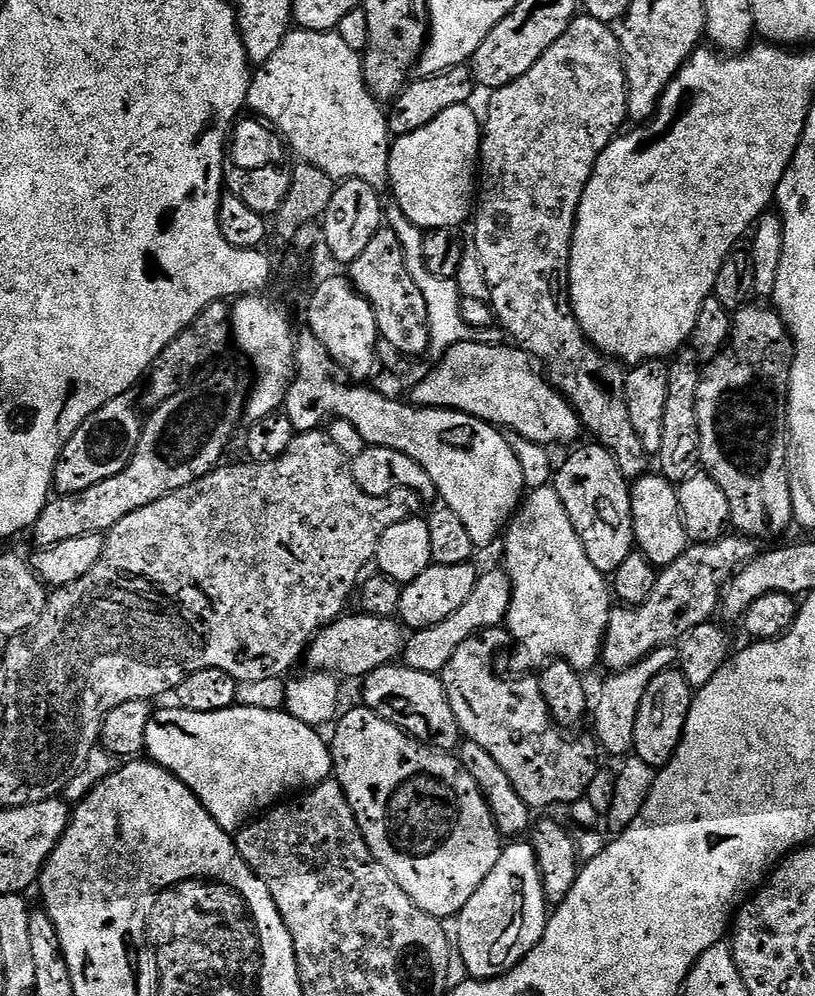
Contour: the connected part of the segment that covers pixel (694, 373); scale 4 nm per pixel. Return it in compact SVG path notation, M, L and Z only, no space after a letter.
M692 346L671 357L668 364L670 374L670 394L666 398L666 422L662 432L662 450L658 453L659 471L671 484L681 485L694 478L701 471L700 427L698 426L698 386L702 375L702 363L697 349Z

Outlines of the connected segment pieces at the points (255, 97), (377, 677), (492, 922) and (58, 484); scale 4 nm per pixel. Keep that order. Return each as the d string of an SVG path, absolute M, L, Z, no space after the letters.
M296 28L289 32L277 53L255 71L248 91L247 107L276 128L301 161L317 165L338 182L363 180L381 194L389 189L392 135L387 113L365 82L361 53L347 46L339 31L318 32Z
M387 664L363 677L363 703L376 712L386 722L398 726L407 736L421 740L428 747L449 754L455 753L462 741L460 723L450 706L450 698L444 689L444 681L439 675Z
M512 842L503 849L490 874L474 890L470 902L462 906L456 917L458 928L458 945L462 952L462 960L473 980L495 980L497 976L505 976L518 962L534 950L534 946L544 936L544 928L548 925L550 905L548 897L544 895L544 877L540 875L540 862L536 859L536 849L528 842Z
M127 392L118 398L110 398L106 406L90 414L90 418L78 426L56 463L54 488L59 495L71 496L73 492L90 490L90 486L98 486L98 482L106 482L106 478L114 478L130 466L138 450L142 427L142 412L134 397L132 392Z

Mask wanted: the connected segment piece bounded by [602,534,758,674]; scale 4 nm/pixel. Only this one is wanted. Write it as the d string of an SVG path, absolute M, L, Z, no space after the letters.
M726 534L720 540L710 544L693 543L678 562L674 562L669 568L663 569L657 575L654 594L644 604L635 606L620 606L612 613L612 622L608 625L606 637L606 651L602 656L603 667L608 667L609 673L627 672L630 668L642 663L654 650L665 646L672 646L683 641L696 627L709 623L720 604L720 595L724 587L736 574L758 554L757 541L751 536L743 534Z

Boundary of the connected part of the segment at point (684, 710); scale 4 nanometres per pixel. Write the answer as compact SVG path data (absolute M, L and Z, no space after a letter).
M680 670L660 672L648 687L646 703L640 707L640 720L636 724L635 755L654 770L665 768L676 757L680 743L684 741L684 731L688 715L692 709L694 689L688 684Z

